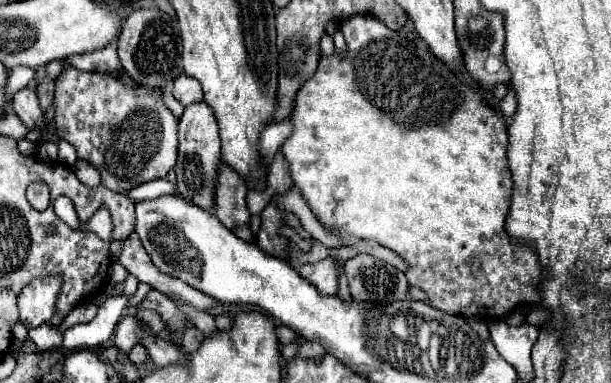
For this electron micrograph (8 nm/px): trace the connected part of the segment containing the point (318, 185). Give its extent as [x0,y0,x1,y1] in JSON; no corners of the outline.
[282,17,540,317]

